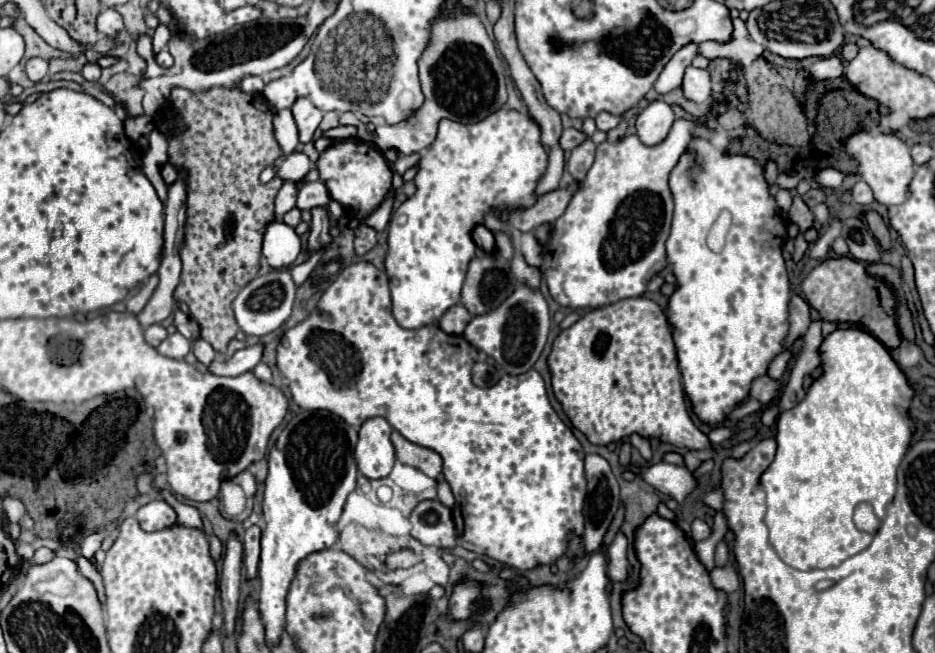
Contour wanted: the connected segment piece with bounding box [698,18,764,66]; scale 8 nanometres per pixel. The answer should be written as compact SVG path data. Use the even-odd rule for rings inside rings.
M736 18L732 24L734 24L734 30L732 30L730 40L726 40L726 42L714 42L714 40L702 42L698 46L698 52L710 60L712 58L730 58L730 60L736 60L736 62L748 66L750 62L754 62L756 58L760 58L764 54L764 48L748 36L746 24L740 18Z

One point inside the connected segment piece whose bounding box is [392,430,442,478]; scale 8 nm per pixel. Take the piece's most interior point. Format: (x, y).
(429, 462)

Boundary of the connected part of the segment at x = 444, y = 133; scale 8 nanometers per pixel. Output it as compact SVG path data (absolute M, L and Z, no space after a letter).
M502 108L480 124L440 122L434 144L418 162L418 174L414 178L416 194L398 208L398 212L406 214L408 220L406 224L396 224L392 220L388 226L388 254L384 264L390 280L392 312L402 328L416 330L438 324L448 308L460 304L464 272L476 250L476 244L472 244L472 238L468 236L468 228L472 228L472 224L482 224L484 214L492 208L520 208L534 204L534 188L546 170L546 164L548 156L540 144L540 128L526 114Z

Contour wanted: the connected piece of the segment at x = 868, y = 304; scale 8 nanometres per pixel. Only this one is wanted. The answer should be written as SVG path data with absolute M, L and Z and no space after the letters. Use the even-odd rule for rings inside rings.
M850 258L826 260L806 276L802 282L802 292L808 304L818 310L822 320L862 324L884 346L896 348L900 344L898 328L894 322L894 294L882 280L868 276L864 264Z

